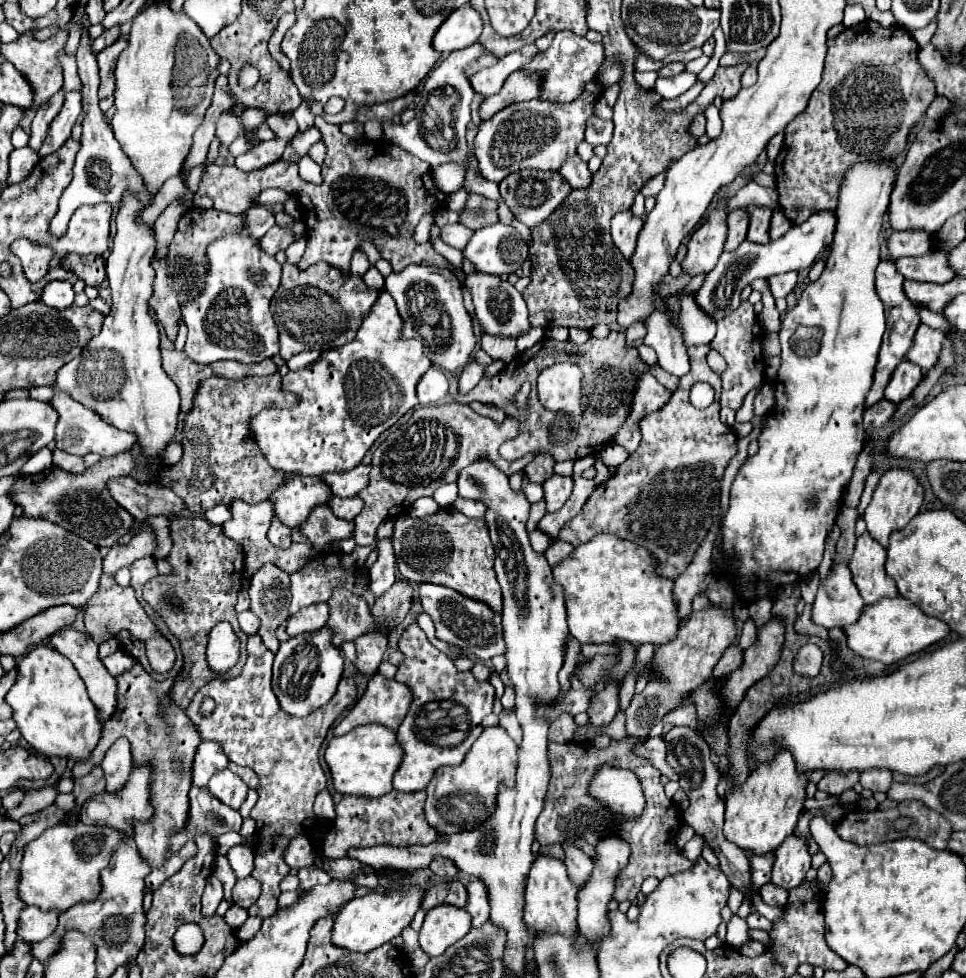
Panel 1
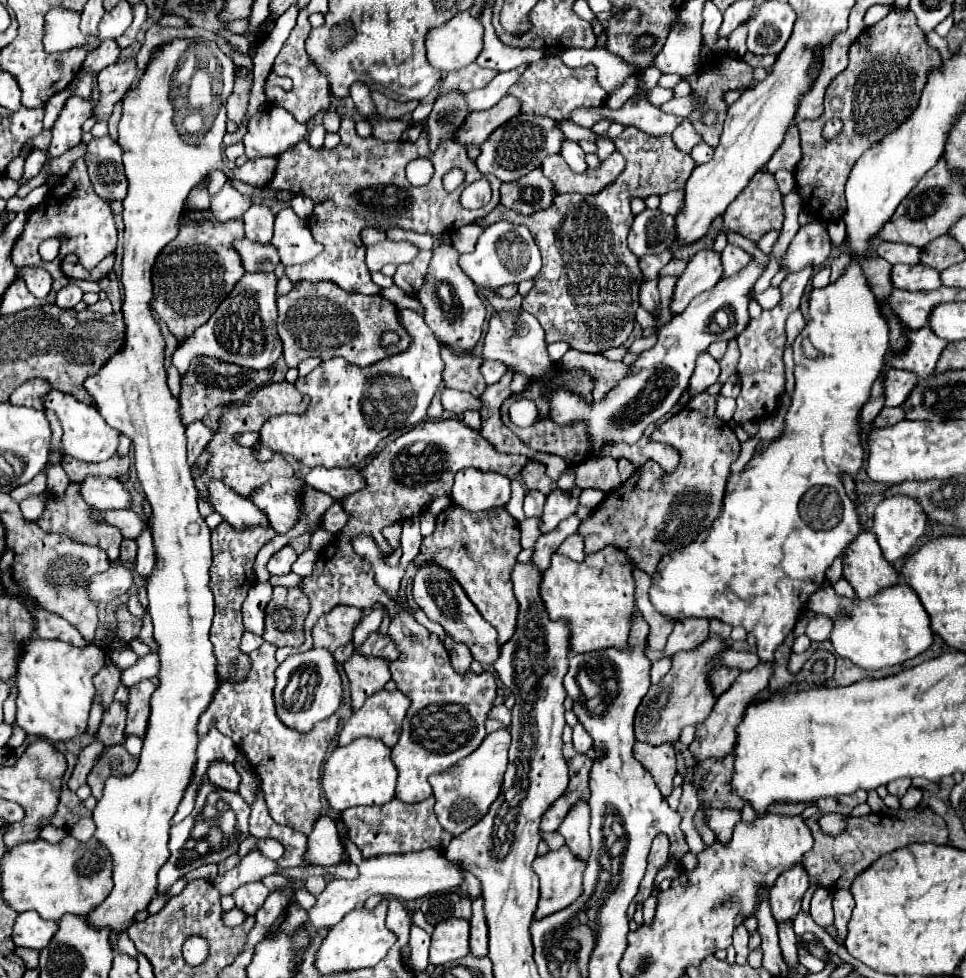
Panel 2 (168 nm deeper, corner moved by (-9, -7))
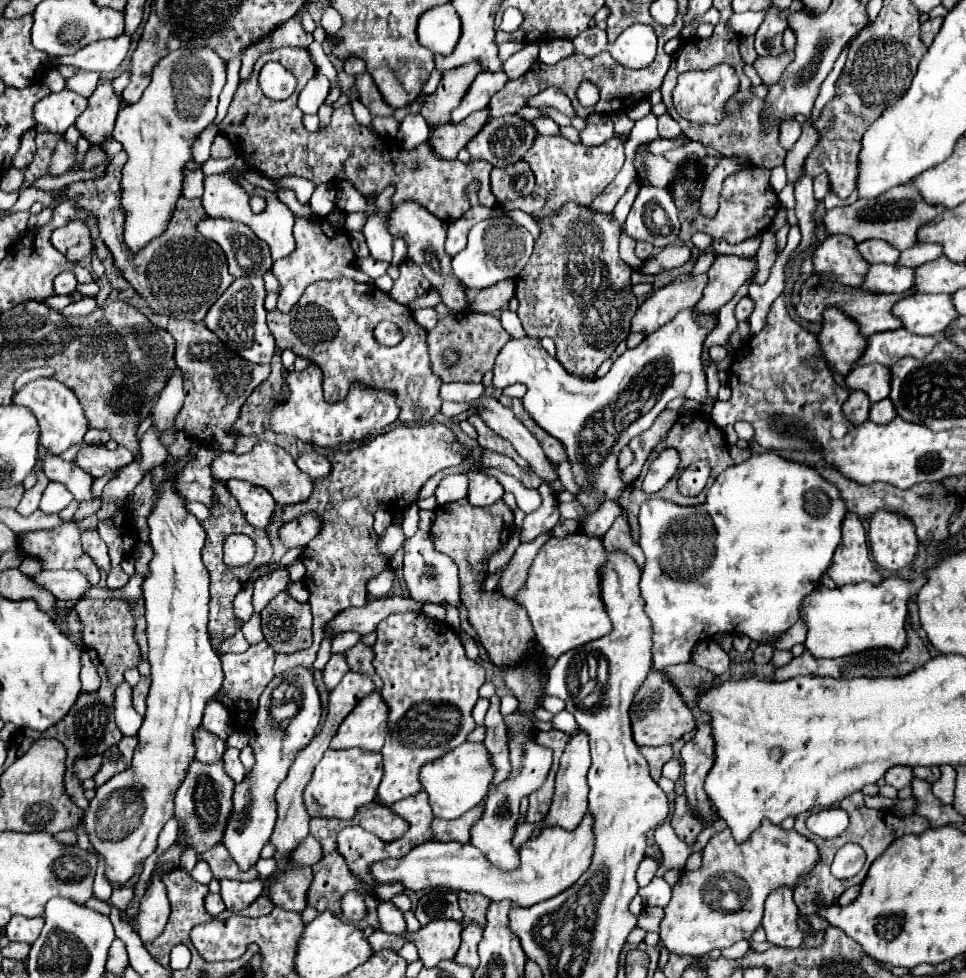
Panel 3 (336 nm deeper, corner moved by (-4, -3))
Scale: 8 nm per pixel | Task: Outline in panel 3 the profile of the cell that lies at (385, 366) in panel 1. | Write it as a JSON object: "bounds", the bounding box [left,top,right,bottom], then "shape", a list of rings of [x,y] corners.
{"bounds":[269,363,401,449],"shape":[[[309,363],[309,367],[299,373],[289,371],[287,385],[291,389],[287,403],[283,403],[281,407],[273,407],[269,413],[269,425],[271,425],[273,433],[295,437],[295,439],[301,439],[303,443],[317,445],[323,449],[337,449],[339,445],[359,443],[363,439],[375,437],[375,435],[387,431],[399,419],[399,413],[401,413],[401,409],[397,407],[397,399],[393,399],[393,395],[389,395],[389,391],[373,391],[373,387],[353,387],[353,391],[349,391],[349,395],[345,399],[341,399],[337,403],[325,401],[323,399],[323,373],[321,373],[321,367],[317,367],[315,363]]]}

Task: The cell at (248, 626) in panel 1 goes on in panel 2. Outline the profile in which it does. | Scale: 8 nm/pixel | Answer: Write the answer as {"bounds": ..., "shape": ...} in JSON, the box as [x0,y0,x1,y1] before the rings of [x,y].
{"bounds":[240,631,264,653],"shape":[[[246,631],[246,633],[242,635],[242,641],[240,641],[240,651],[242,651],[242,653],[252,653],[252,651],[258,649],[262,643],[264,643],[264,639],[262,639],[260,635],[254,635],[254,633]]]}

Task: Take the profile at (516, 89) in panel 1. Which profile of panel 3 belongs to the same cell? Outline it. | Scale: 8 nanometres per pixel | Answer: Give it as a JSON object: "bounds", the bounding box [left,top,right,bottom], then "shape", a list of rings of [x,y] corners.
{"bounds":[429,109,489,159],"shape":[[[481,109],[469,115],[467,119],[463,119],[461,123],[443,123],[441,127],[435,127],[431,131],[429,141],[437,155],[445,159],[455,159],[457,153],[463,147],[467,147],[469,139],[473,139],[487,121],[489,121],[489,111]]]}

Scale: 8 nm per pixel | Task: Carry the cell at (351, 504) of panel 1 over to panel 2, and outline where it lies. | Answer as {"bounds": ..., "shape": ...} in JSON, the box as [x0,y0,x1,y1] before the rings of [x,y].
{"bounds":[320,503,346,533],"shape":[[[334,503],[334,505],[328,507],[326,513],[322,515],[322,523],[320,523],[320,527],[322,527],[324,531],[338,533],[344,525],[346,525],[346,515],[344,515],[340,503]]]}

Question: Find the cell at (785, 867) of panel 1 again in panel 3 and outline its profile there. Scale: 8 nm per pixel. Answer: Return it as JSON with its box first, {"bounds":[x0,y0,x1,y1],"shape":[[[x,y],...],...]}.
{"bounds":[763,887,805,947],"shape":[[[789,887],[775,889],[765,901],[765,917],[763,929],[767,933],[767,941],[779,947],[801,947],[805,933],[797,925],[797,905],[793,901],[793,891]]]}

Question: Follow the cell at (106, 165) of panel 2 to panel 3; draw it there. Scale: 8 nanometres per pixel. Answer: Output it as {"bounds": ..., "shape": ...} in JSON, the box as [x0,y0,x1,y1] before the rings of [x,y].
{"bounds":[81,147,107,171],"shape":[[[89,147],[89,151],[85,153],[85,159],[83,159],[83,165],[81,169],[83,171],[91,171],[91,169],[97,169],[99,165],[107,163],[107,153],[103,151],[103,147]]]}

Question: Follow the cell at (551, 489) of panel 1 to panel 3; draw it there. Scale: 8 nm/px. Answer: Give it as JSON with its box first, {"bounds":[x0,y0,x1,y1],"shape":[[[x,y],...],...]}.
{"bounds":[521,483,559,543],"shape":[[[543,483],[539,487],[539,493],[543,497],[543,503],[537,511],[529,513],[523,521],[523,531],[521,531],[521,541],[527,543],[527,541],[533,541],[537,535],[553,529],[559,521],[559,511],[557,511],[557,493],[547,485]]]}

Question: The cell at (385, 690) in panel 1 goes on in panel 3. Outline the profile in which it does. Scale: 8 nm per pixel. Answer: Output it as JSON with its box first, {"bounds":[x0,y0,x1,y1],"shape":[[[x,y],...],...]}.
{"bounds":[331,691,389,751],"shape":[[[379,691],[369,693],[357,707],[345,717],[337,735],[331,741],[333,749],[359,747],[365,751],[381,751],[387,737],[389,707],[381,699]]]}

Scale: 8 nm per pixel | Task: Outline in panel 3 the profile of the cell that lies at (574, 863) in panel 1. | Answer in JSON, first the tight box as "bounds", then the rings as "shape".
{"bounds":[513,731,591,848],"shape":[[[579,731],[579,735],[571,737],[569,745],[565,747],[563,751],[563,757],[561,757],[561,767],[559,767],[559,773],[557,773],[557,781],[555,781],[555,797],[553,797],[553,803],[551,803],[551,809],[547,813],[547,817],[539,823],[523,823],[517,826],[515,835],[513,837],[513,845],[519,848],[525,841],[527,841],[533,831],[541,831],[545,827],[563,827],[567,831],[575,829],[581,819],[585,817],[585,813],[589,813],[587,809],[587,795],[589,795],[589,785],[587,785],[587,769],[589,769],[589,763],[591,763],[591,757],[589,757],[589,739],[583,731]]]}

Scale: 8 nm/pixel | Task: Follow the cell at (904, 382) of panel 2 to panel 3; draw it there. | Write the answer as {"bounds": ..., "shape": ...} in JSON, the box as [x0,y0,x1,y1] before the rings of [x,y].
{"bounds":[845,365,889,403],"shape":[[[859,365],[847,375],[845,383],[849,389],[865,391],[871,403],[889,397],[889,369],[885,365]]]}

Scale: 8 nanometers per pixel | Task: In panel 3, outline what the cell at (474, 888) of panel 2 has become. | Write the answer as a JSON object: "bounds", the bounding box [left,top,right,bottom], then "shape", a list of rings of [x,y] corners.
{"bounds":[459,891,489,927],"shape":[[[459,891],[459,905],[461,905],[461,911],[465,913],[465,917],[461,921],[463,927],[471,921],[485,927],[485,909],[489,905],[489,899],[485,899],[483,895],[473,895],[473,893],[467,893],[467,891]]]}

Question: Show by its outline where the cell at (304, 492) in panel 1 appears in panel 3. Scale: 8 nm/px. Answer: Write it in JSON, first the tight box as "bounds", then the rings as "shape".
{"bounds":[227,479,275,529],"shape":[[[231,479],[227,481],[227,487],[231,495],[239,501],[239,507],[245,515],[245,519],[259,529],[267,529],[273,513],[275,513],[275,499],[265,491],[265,487],[241,481],[241,479]]]}

